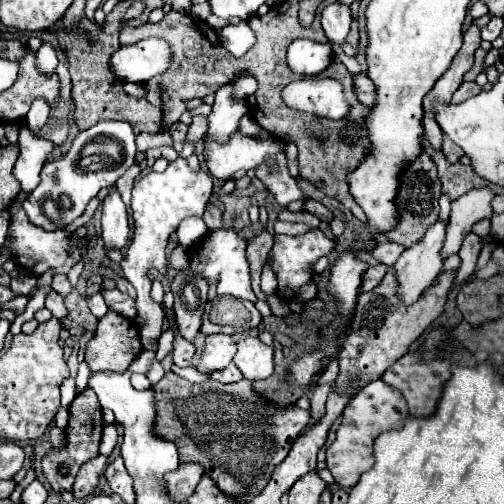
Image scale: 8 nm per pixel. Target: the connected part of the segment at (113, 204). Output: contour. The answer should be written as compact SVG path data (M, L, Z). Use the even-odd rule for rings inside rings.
M112 188L102 202L102 240L104 248L118 250L122 250L130 240L128 212L116 188Z

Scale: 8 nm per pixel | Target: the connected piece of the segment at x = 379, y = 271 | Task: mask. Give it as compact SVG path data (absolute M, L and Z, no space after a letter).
M386 264L370 266L370 268L366 270L366 274L364 274L364 280L362 280L362 290L364 290L364 292L374 290L374 288L376 288L376 284L380 284L380 282L382 282L382 278L384 278L384 274L386 274L388 270L390 270L390 268L388 268Z

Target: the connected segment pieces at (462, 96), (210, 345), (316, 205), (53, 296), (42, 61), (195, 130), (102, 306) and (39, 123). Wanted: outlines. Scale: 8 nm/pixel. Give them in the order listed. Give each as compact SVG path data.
M464 82L452 96L452 104L460 104L472 96L476 96L478 92L482 92L482 88L476 84L476 82Z
M208 336L204 344L204 352L196 364L196 370L202 374L212 374L216 370L224 370L236 354L236 342L232 336Z
M307 200L303 210L314 214L321 221L327 223L330 223L334 217L332 212L327 207L315 200Z
M50 292L50 294L48 294L46 306L48 306L48 310L52 312L52 316L56 316L58 320L64 320L64 318L68 316L68 310L66 310L66 306L64 306L62 296L56 294L56 292Z
M42 44L40 50L36 52L36 70L44 76L52 76L56 72L56 66L58 66L58 58L54 44Z
M195 116L192 119L192 123L189 126L187 135L185 140L183 141L183 145L187 143L193 143L196 145L197 142L203 138L208 129L208 121L205 116Z
M96 292L92 298L88 298L88 306L90 306L90 312L96 316L96 318L102 318L106 312L108 312L108 306L102 298L100 292Z
M36 98L26 114L26 122L30 128L42 128L48 120L50 114L50 104L46 102L46 98Z

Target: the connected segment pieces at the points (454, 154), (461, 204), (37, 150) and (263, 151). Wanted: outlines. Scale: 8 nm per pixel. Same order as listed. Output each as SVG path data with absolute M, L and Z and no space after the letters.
M444 136L444 144L442 144L442 152L444 152L444 156L450 160L450 162L458 162L462 156L464 156L464 152L462 152L462 148L458 148L448 136Z
M478 188L478 190L466 192L464 196L460 196L452 202L450 224L446 230L444 246L440 250L442 260L446 260L452 254L458 254L462 240L466 234L470 234L472 226L478 220L482 220L484 216L490 216L492 198L494 198L494 194L488 188Z
M20 128L20 156L14 166L14 176L20 182L20 192L30 194L40 182L40 168L44 166L54 144L34 136L28 128Z
M236 130L226 144L218 144L212 140L206 140L204 144L206 144L204 158L208 164L208 172L222 182L232 178L238 170L248 172L260 166L268 154L276 154L284 150L282 140L276 138L260 140L246 136L240 130Z

